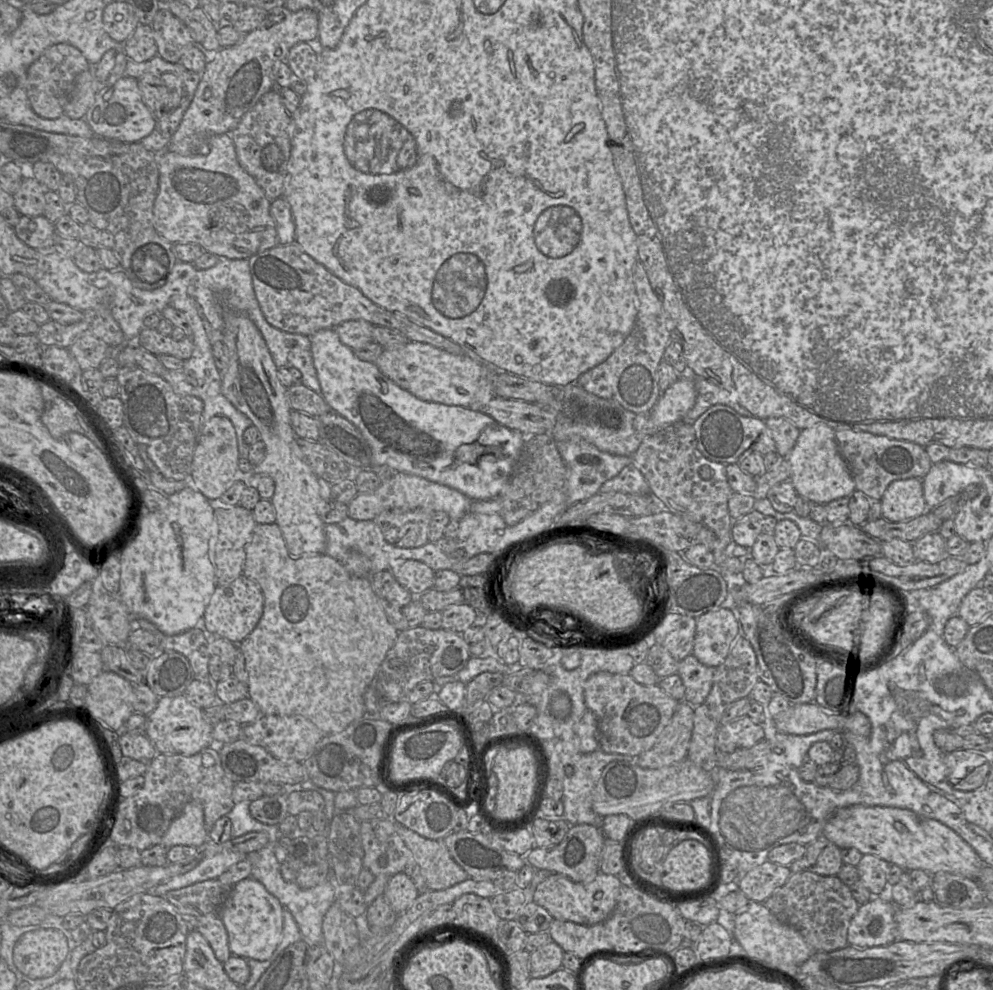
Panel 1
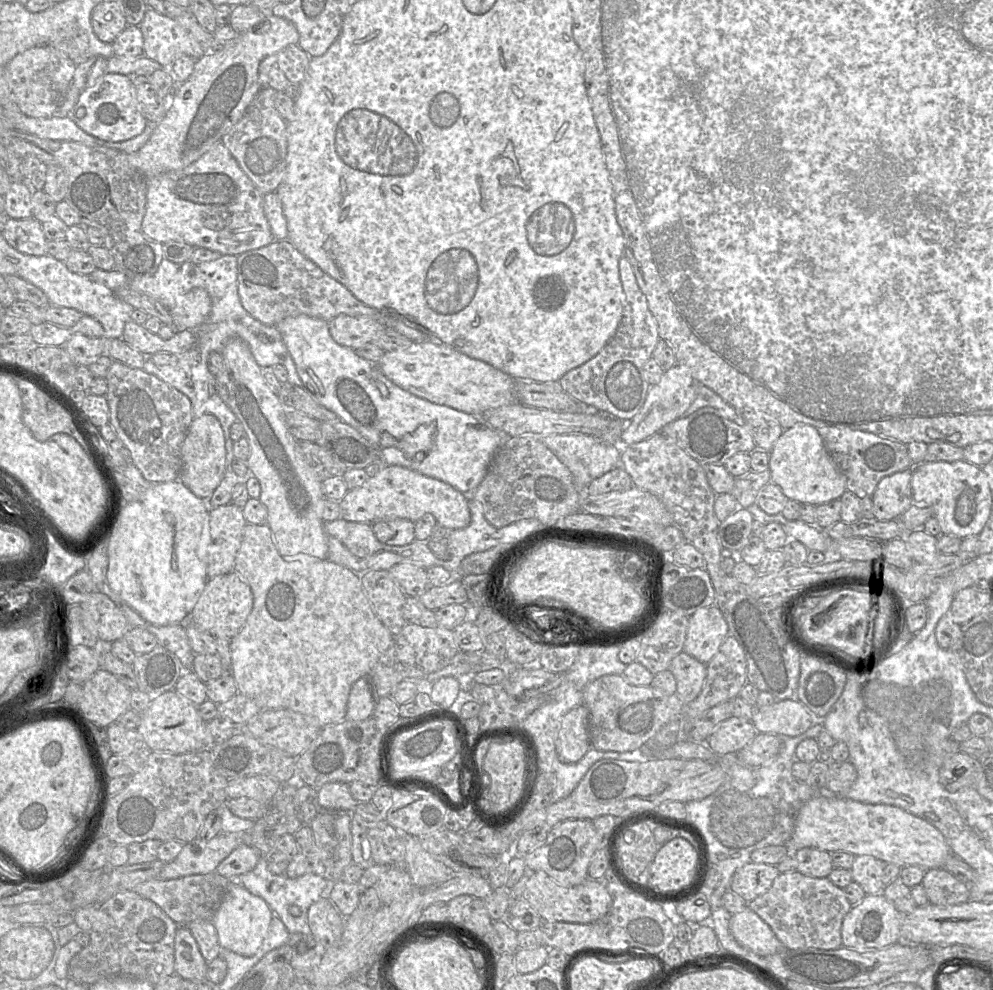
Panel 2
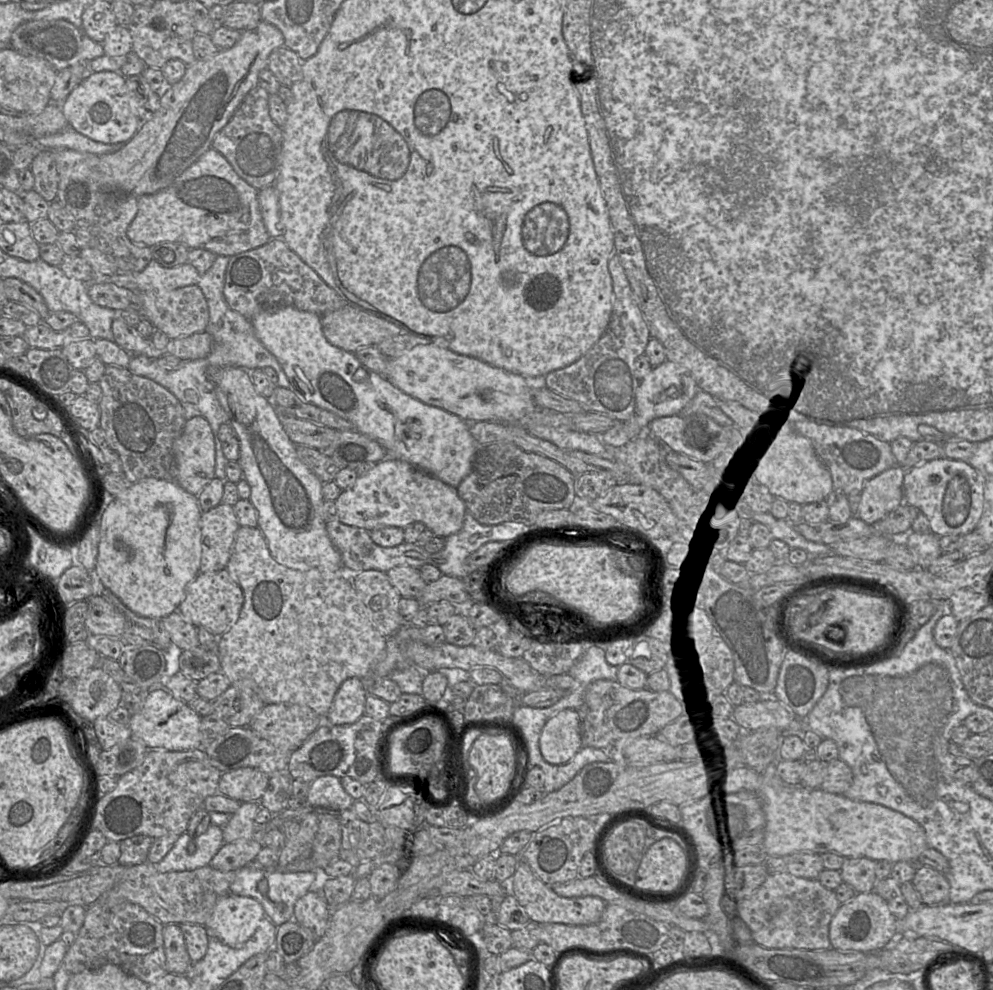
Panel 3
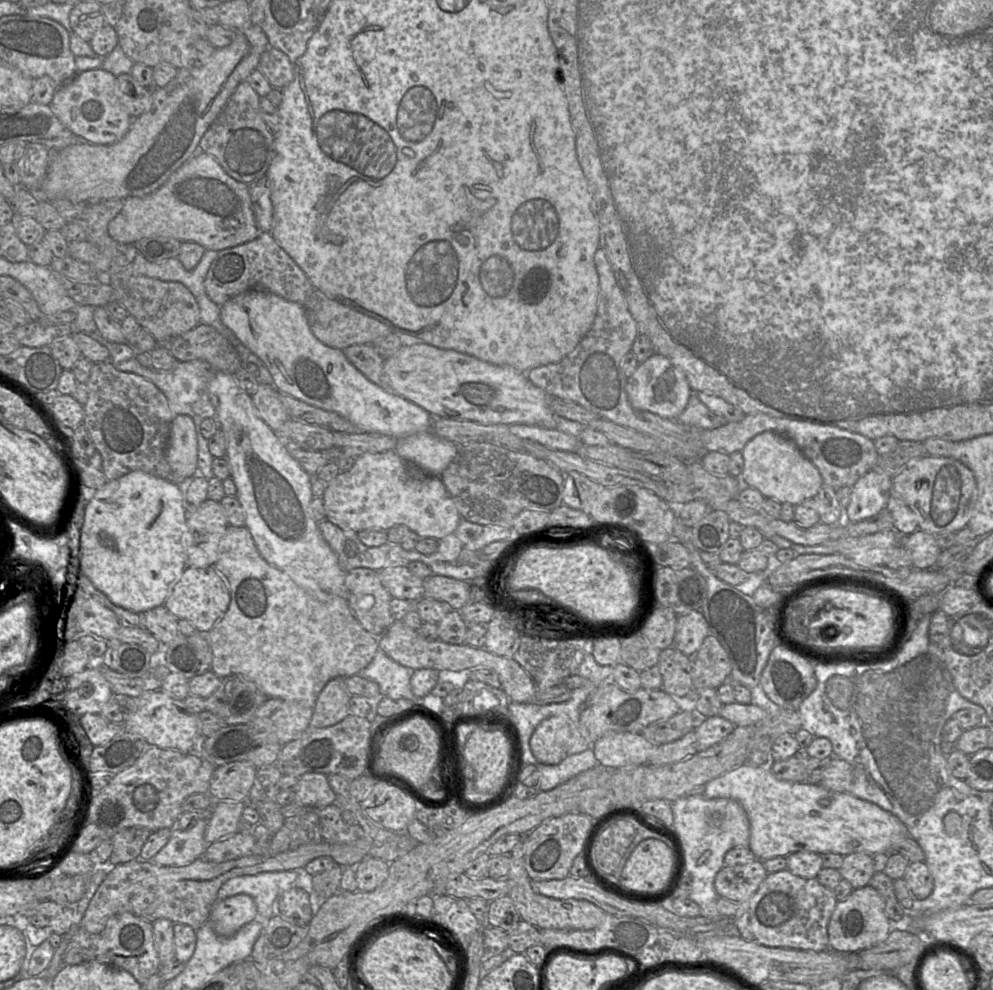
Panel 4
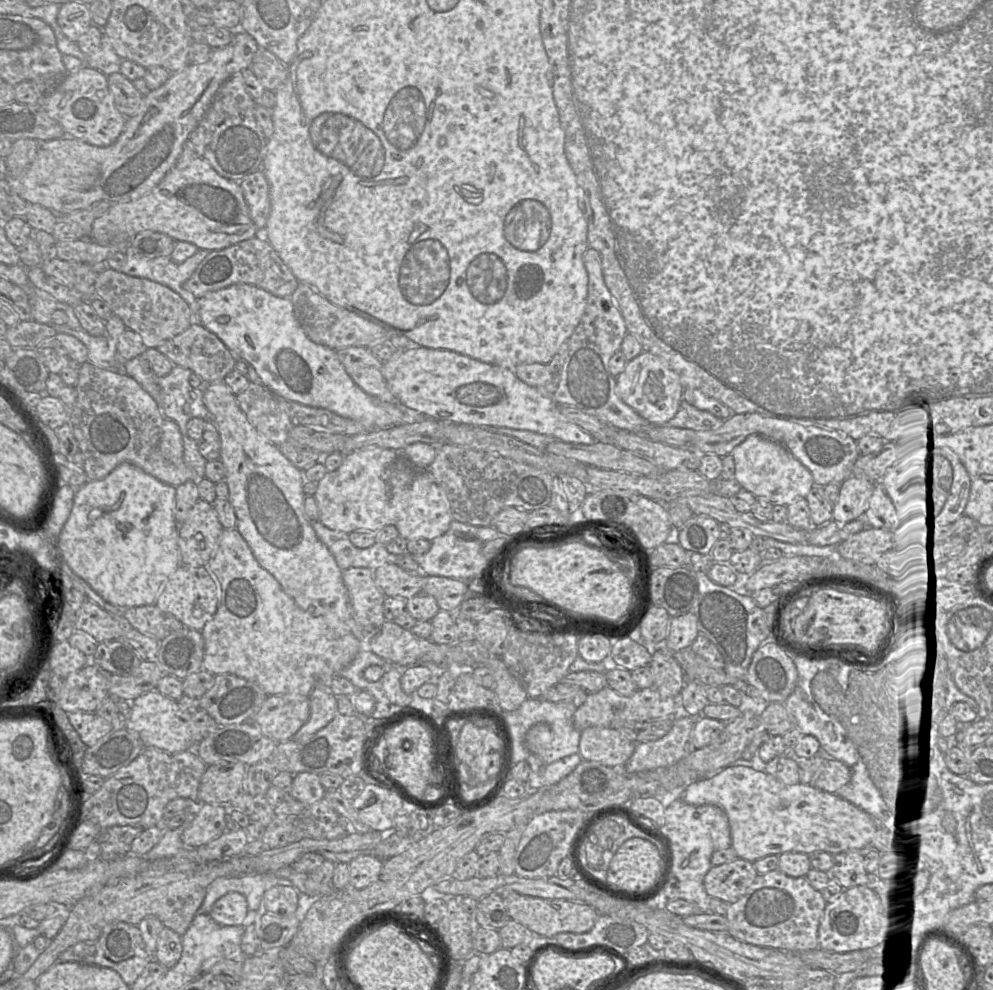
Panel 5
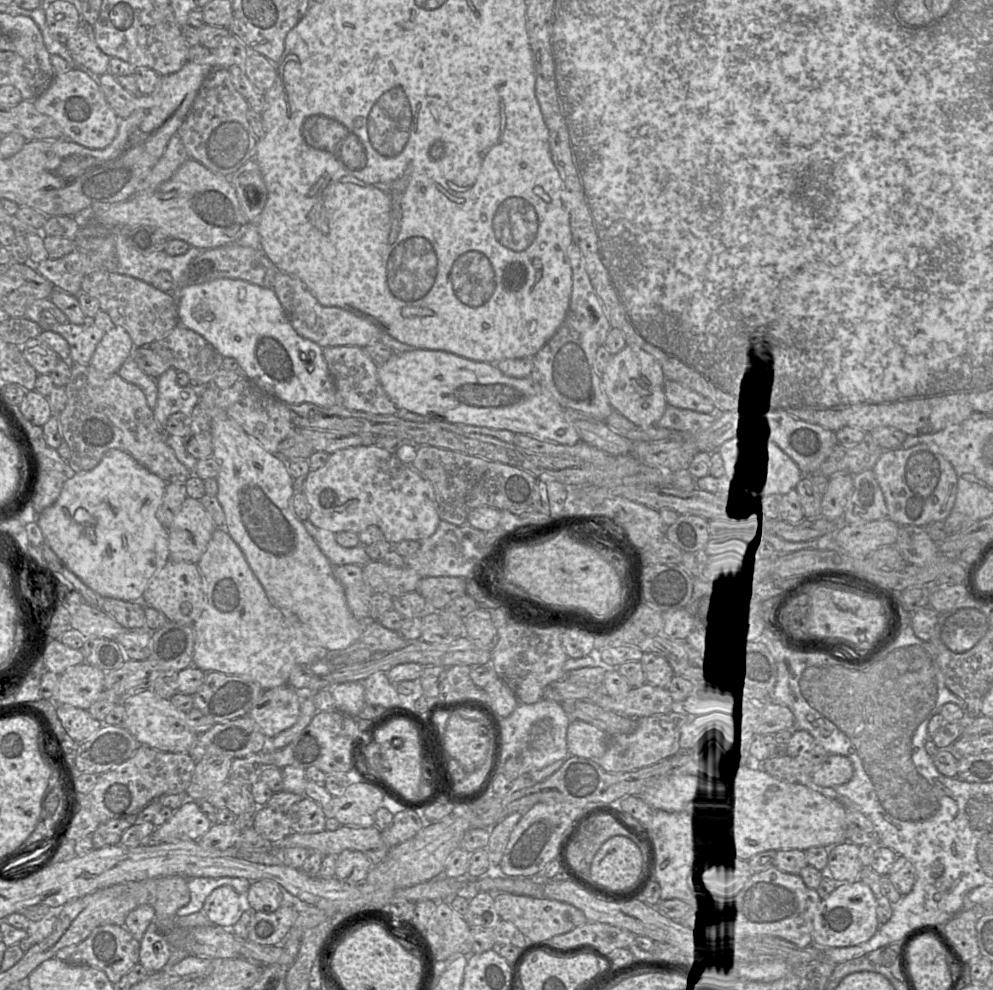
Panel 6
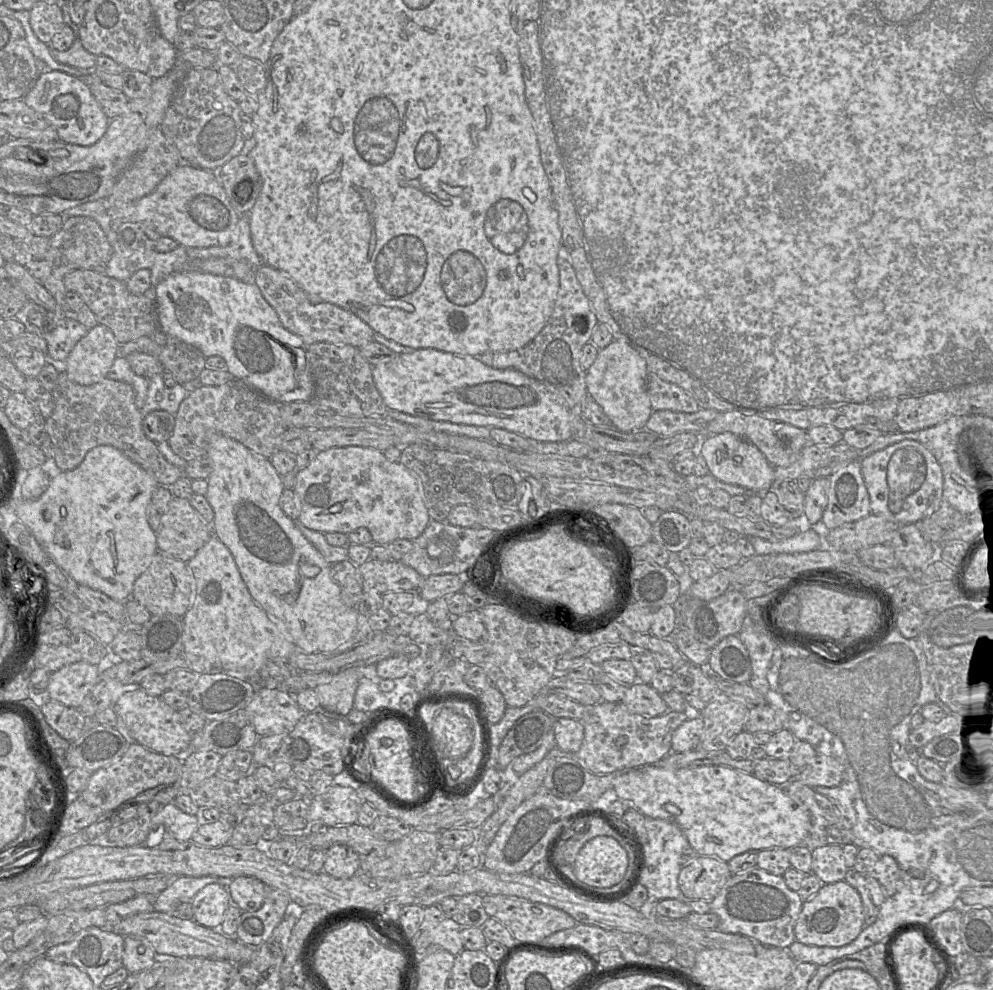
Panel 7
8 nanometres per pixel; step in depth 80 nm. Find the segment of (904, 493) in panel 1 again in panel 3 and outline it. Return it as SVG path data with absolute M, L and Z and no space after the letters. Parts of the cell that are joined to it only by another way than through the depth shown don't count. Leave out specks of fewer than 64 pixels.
M895 465L870 479L859 495L860 503L853 517L873 525L901 506L905 472L902 466Z

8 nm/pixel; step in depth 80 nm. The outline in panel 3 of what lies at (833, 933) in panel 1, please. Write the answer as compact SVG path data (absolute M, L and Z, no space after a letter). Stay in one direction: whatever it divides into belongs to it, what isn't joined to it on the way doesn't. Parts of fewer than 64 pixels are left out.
M782 872L769 874L757 891L737 901L737 915L748 926L753 941L763 947L826 950L831 948L829 925L840 906L835 891L824 887L818 879L801 878Z

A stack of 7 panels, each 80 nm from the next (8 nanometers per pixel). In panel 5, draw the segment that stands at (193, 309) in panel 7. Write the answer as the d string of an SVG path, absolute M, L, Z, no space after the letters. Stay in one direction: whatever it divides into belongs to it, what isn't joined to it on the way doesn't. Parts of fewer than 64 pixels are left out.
M234 284L227 288L220 289L215 292L209 292L202 298L197 299L197 315L196 321L203 325L206 329L210 332L214 333L224 344L225 346L234 354L234 356L241 358L251 364L254 369L256 370L261 384L271 390L275 395L279 398L283 398L289 401L293 401L299 404L317 407L317 408L324 408L331 412L334 412L338 415L341 415L346 418L350 418L362 423L365 426L373 427L374 429L389 429L390 427L394 427L397 425L408 424L403 423L403 415L404 415L404 408L395 401L394 403L390 402L382 402L377 400L368 394L366 394L361 388L359 388L351 379L351 377L347 374L344 366L338 359L335 350L329 349L325 346L317 344L311 341L301 326L299 325L295 315L293 305L289 298L282 298L276 295L269 293L268 291L256 287L254 285L249 284Z

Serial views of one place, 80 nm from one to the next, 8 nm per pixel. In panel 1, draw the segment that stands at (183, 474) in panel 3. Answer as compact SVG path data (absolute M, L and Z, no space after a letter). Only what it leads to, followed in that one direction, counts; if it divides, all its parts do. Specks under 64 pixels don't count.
M214 416L201 427L194 450L190 484L208 500L218 500L237 480L235 473L239 469L240 452L236 430L225 416Z

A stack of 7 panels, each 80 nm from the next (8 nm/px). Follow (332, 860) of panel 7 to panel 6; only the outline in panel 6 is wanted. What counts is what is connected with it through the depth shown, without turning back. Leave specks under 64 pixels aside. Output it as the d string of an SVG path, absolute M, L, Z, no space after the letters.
M346 850L336 856L334 877L348 884L361 884L372 867L372 862L362 852Z

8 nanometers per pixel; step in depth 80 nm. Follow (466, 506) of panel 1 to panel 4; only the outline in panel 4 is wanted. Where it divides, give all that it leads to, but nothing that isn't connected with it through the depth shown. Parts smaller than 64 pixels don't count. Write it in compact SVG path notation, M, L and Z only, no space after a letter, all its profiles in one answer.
M393 451L357 458L351 469L328 482L322 499L326 519L355 532L387 531L396 525L404 525L422 539L440 540L456 530L461 518L439 476L403 460Z

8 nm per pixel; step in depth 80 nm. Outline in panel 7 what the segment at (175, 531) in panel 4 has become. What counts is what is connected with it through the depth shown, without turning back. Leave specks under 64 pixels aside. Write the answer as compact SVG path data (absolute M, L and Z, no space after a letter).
M113 446L91 449L76 468L53 478L37 499L16 503L16 515L58 566L77 583L110 598L125 602L131 598L136 579L148 568L158 552L156 532L147 520L147 506L159 487L156 479Z

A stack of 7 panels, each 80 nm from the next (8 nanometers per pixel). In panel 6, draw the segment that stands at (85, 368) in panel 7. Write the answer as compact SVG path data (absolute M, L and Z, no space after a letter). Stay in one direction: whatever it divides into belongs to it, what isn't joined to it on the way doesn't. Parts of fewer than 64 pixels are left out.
M114 327L104 334L89 365L102 375L112 375L117 373L134 349L129 334L122 327Z

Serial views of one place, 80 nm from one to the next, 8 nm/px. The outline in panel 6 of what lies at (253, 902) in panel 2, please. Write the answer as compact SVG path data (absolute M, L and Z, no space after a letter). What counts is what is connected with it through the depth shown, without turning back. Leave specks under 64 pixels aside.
M229 886L215 889L201 910L214 926L231 929L241 918L240 895Z

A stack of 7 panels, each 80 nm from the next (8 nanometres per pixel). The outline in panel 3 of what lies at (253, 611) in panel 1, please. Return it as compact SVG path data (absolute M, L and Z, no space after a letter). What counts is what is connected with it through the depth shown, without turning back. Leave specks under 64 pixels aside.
M226 569L199 573L186 587L185 596L177 611L186 619L201 625L209 633L221 636L238 620L244 602L241 587Z

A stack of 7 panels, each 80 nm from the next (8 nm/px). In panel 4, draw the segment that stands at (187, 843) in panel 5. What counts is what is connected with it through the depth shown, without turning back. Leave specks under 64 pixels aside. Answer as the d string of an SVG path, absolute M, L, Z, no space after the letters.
M219 801L212 809L207 821L205 841L207 844L226 838L238 832L238 822L246 801Z

